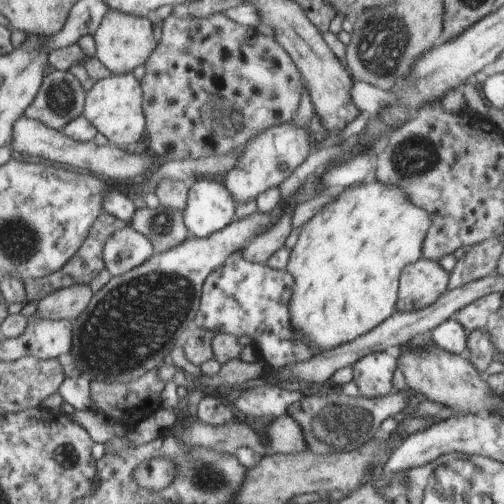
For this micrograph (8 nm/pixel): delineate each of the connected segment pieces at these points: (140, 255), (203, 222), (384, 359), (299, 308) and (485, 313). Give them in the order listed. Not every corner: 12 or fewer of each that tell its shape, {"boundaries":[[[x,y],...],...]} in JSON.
{"boundaries":[[[129,225],[105,242],[103,261],[117,277],[153,254],[150,240]],[[222,182],[188,184],[183,221],[206,238],[234,220]],[[378,351],[357,360],[353,380],[369,399],[392,390],[396,358]],[[370,175],[306,222],[291,325],[322,350],[394,314],[431,214]],[[490,293],[454,316],[466,330],[485,329],[503,305],[503,295]]]}

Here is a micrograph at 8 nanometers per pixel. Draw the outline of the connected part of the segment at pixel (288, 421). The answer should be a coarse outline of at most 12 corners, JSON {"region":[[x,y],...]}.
{"region":[[292,415],[277,417],[267,434],[268,454],[309,448]]}

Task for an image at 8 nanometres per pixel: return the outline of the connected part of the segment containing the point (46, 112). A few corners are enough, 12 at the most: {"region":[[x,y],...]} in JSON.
{"region":[[54,70],[24,115],[60,131],[83,114],[74,74]]}

